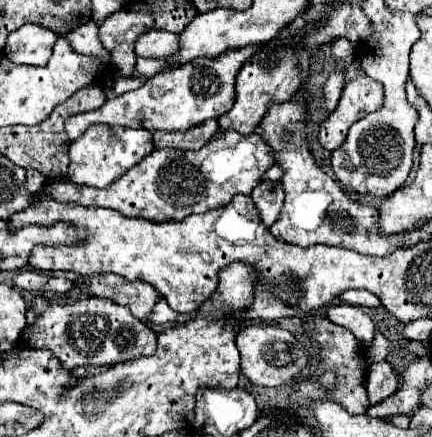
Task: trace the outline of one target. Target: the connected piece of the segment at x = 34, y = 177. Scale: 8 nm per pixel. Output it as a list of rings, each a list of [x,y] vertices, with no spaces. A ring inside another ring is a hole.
[[[26,169],[26,185],[30,193],[36,193],[38,187],[42,187],[46,183],[46,177],[42,173],[38,173],[36,169]]]

